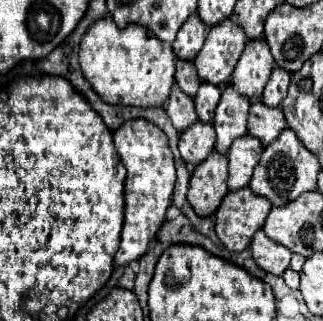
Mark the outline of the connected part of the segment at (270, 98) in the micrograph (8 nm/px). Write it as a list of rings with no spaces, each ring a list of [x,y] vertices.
[[[274,68],[270,80],[264,88],[262,102],[272,106],[272,108],[278,108],[286,96],[286,92],[288,92],[288,86],[290,86],[290,74],[284,72],[284,68]]]

